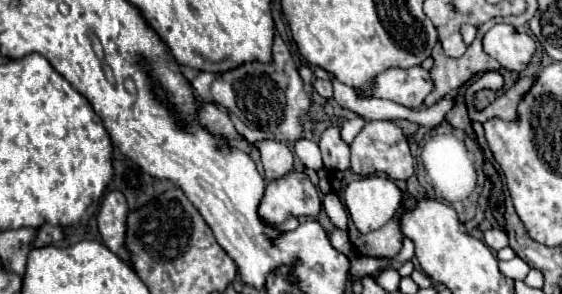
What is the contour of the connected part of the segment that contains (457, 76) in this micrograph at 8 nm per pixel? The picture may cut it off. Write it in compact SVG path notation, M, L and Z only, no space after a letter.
M480 29L474 43L458 59L446 57L440 45L434 47L434 51L432 51L434 67L430 71L430 75L434 79L434 91L424 99L426 107L434 105L436 101L440 101L444 95L448 95L452 91L458 91L474 75L500 69L500 63L496 59L492 59L490 55L486 55L482 49L482 37L486 31L488 29Z

